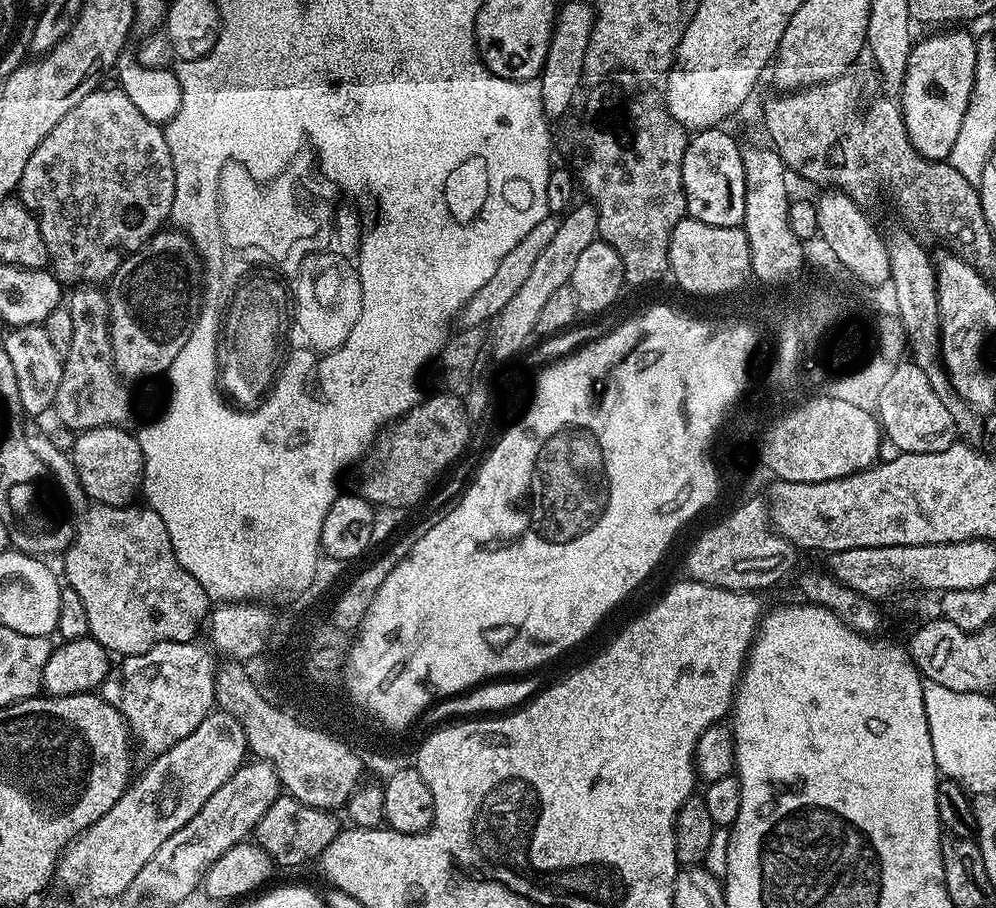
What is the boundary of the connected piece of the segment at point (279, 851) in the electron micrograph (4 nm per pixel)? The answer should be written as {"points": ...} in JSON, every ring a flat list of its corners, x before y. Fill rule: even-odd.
{"points":[[281,794,274,806,270,806,256,823,254,840,277,865,300,864,311,856,312,859,319,857,320,852,326,850,326,846,330,846,330,842,334,842,336,835,341,832,342,824,332,816,335,815,331,811,311,808,290,795]]}

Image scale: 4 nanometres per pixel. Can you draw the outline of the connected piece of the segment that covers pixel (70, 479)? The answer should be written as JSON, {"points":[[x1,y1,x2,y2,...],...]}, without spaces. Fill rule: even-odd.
{"points":[[37,419,24,420,19,430,26,447,48,468,65,505,75,514,71,546,62,556,62,574,67,587,76,590,85,604,89,636,122,658,145,653,162,641,193,641,197,625,209,615,212,600,178,562,162,518,147,506,114,507,89,499,71,455,40,428]]}

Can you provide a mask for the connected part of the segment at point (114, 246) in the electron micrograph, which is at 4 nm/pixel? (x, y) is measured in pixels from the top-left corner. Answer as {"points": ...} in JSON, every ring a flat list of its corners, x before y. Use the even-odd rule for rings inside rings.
{"points":[[118,86,95,88,93,92,86,94,86,98,82,98,82,102,78,102,78,106,74,106,74,110,70,110,70,114,66,114,66,118,62,118,62,122,58,122,58,126,54,126,54,130,50,130,50,134,46,134,46,138,42,138,34,154,30,154,30,162,26,162,26,170,22,170,18,199,24,207,31,210,40,223,50,268,55,272,57,280,65,285,72,284,71,286,103,285,111,281,112,275,126,257,138,251,150,237,156,235,169,223,174,206,174,162,170,158,170,146,166,146,164,128,148,121,138,110,138,106,134,106,134,102,130,102,128,95]]}

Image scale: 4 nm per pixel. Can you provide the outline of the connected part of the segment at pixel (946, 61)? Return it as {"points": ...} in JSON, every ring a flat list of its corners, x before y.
{"points":[[942,30,933,31,933,32,936,32,933,34,933,36,928,36,925,38,925,40,917,39,915,41,915,43,913,43,912,53,910,54,910,58,908,59,908,65,906,66,906,78,904,79,904,89,900,91,900,95,898,97,898,107,899,107,900,111,904,113,904,133,906,133,906,135,908,135,908,140,914,146,914,150,916,151,916,154,918,156,924,157,924,159,929,162,947,161,948,155,950,154,950,150,954,150,954,141,958,138,958,130,962,126,962,117,964,117,964,115,966,115,966,106,970,102,970,94,972,93,972,87,974,86,974,70,976,69,976,46,978,43,977,37,975,37,975,38,972,37,971,34,968,32,938,32,938,31,942,31]]}

